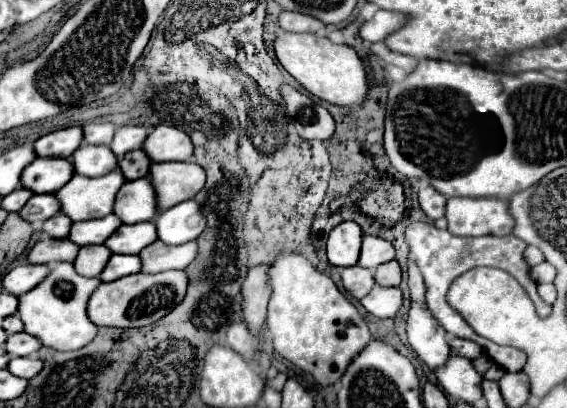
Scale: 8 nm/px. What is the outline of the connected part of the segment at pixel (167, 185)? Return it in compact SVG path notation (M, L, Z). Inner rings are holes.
M193 161L185 163L153 163L149 177L155 181L159 211L165 211L181 201L193 199L205 185L203 167Z

